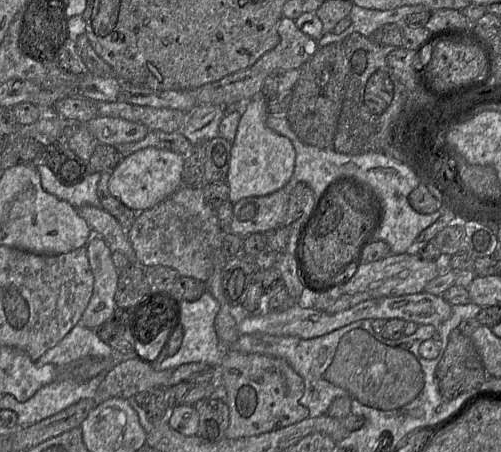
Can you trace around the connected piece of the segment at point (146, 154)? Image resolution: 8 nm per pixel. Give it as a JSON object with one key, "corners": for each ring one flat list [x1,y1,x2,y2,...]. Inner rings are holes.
{"corners":[[148,147,123,158,111,172,109,191,136,213,150,209,182,186,184,156,169,150]]}

